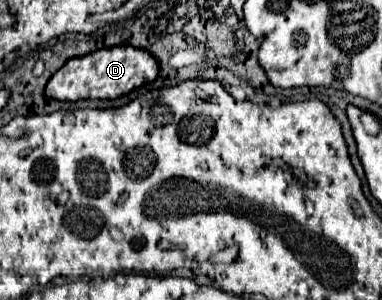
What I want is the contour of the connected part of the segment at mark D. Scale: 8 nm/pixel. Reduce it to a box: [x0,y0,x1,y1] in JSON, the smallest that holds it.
[45,46,159,102]

